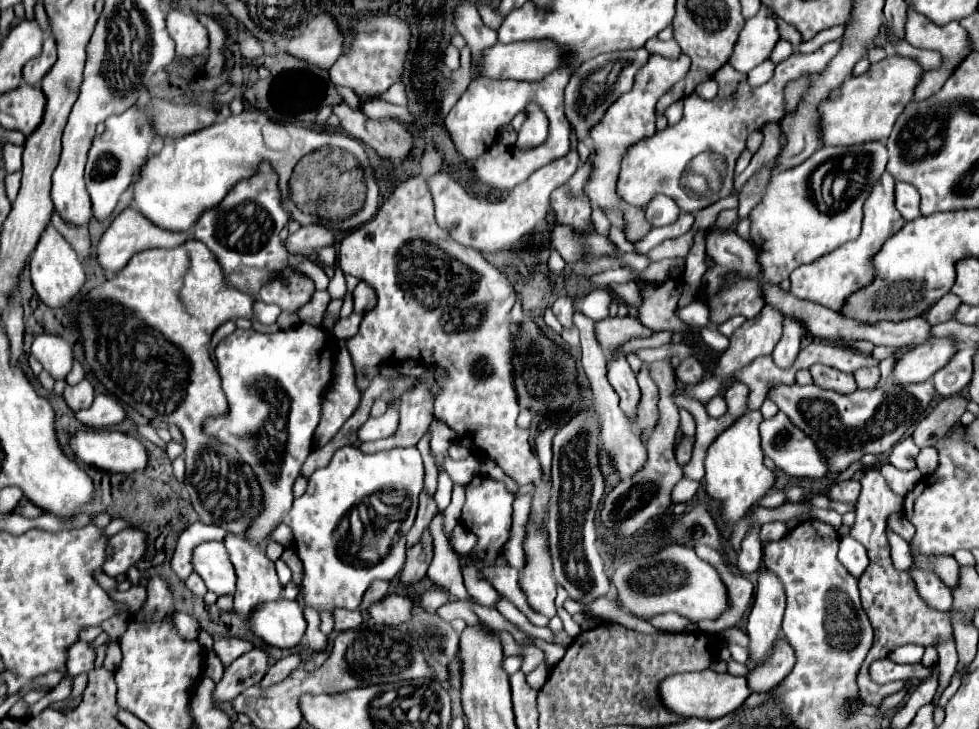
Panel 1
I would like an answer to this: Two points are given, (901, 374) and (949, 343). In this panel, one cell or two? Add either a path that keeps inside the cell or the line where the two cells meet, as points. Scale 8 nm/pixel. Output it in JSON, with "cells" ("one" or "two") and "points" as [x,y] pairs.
{"cells":"one","points":[[925,357]]}

